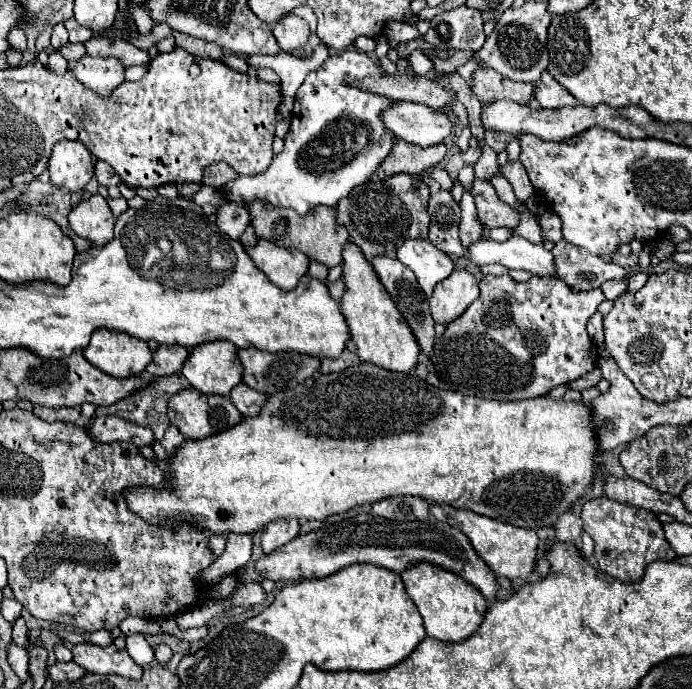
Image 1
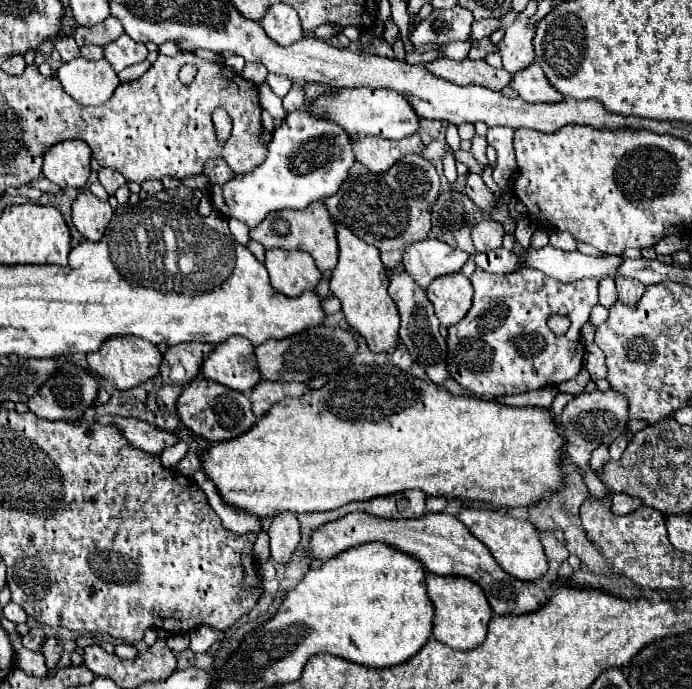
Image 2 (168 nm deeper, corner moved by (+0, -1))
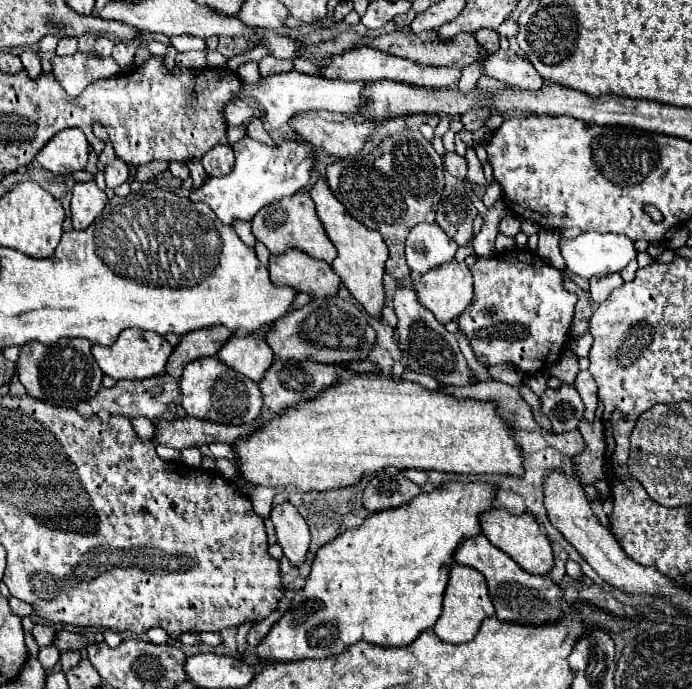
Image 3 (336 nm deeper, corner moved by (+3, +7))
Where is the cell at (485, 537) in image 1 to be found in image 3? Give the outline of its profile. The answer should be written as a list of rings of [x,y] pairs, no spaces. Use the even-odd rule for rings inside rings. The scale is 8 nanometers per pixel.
[[[489,509],[481,513],[481,529],[483,535],[501,551],[505,551],[515,563],[519,563],[527,573],[547,575],[553,569],[553,549],[547,535],[539,529],[535,517],[531,513],[515,515],[507,509]]]

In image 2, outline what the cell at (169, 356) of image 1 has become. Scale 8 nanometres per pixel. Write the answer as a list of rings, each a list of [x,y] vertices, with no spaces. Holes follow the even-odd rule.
[[[186,343],[186,345],[174,345],[168,347],[168,351],[164,353],[164,361],[162,361],[162,377],[164,381],[168,381],[168,369],[172,365],[182,365],[186,371],[186,383],[192,381],[198,371],[200,371],[200,363],[206,359],[206,355],[214,349],[214,345],[206,345],[206,343]]]

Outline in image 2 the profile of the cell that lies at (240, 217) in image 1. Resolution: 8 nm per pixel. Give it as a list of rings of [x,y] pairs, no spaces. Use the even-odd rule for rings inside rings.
[[[228,219],[228,225],[230,225],[230,231],[232,231],[232,235],[242,243],[242,245],[246,245],[248,241],[250,241],[250,227],[246,225],[246,223],[242,223],[242,221],[236,221],[236,219]]]

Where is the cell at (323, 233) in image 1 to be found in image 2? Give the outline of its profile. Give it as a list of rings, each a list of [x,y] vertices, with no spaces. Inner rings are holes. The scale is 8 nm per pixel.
[[[316,201],[312,205],[308,205],[302,211],[274,211],[270,213],[258,227],[254,227],[250,231],[250,237],[258,243],[262,243],[266,249],[302,249],[308,251],[314,261],[316,267],[324,273],[324,271],[332,271],[336,267],[338,261],[338,245],[336,245],[336,223],[330,217],[324,201]]]

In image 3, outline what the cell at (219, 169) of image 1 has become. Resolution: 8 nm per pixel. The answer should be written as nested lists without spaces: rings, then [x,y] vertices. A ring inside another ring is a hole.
[[[215,145],[213,149],[209,149],[209,153],[205,153],[201,157],[201,163],[211,177],[221,177],[221,175],[231,173],[231,169],[233,169],[231,145]]]

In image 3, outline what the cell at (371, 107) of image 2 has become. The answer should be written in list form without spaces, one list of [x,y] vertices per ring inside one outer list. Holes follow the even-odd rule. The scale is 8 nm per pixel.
[[[289,71],[289,73],[273,73],[273,75],[263,75],[257,83],[241,81],[239,89],[239,99],[253,97],[257,103],[265,109],[265,123],[269,125],[269,135],[273,137],[275,143],[289,133],[287,121],[291,119],[291,113],[299,113],[303,109],[327,109],[333,113],[343,113],[343,115],[355,115],[359,107],[365,103],[363,97],[363,83],[361,81],[333,81],[327,77],[319,75],[307,75],[299,71]]]

